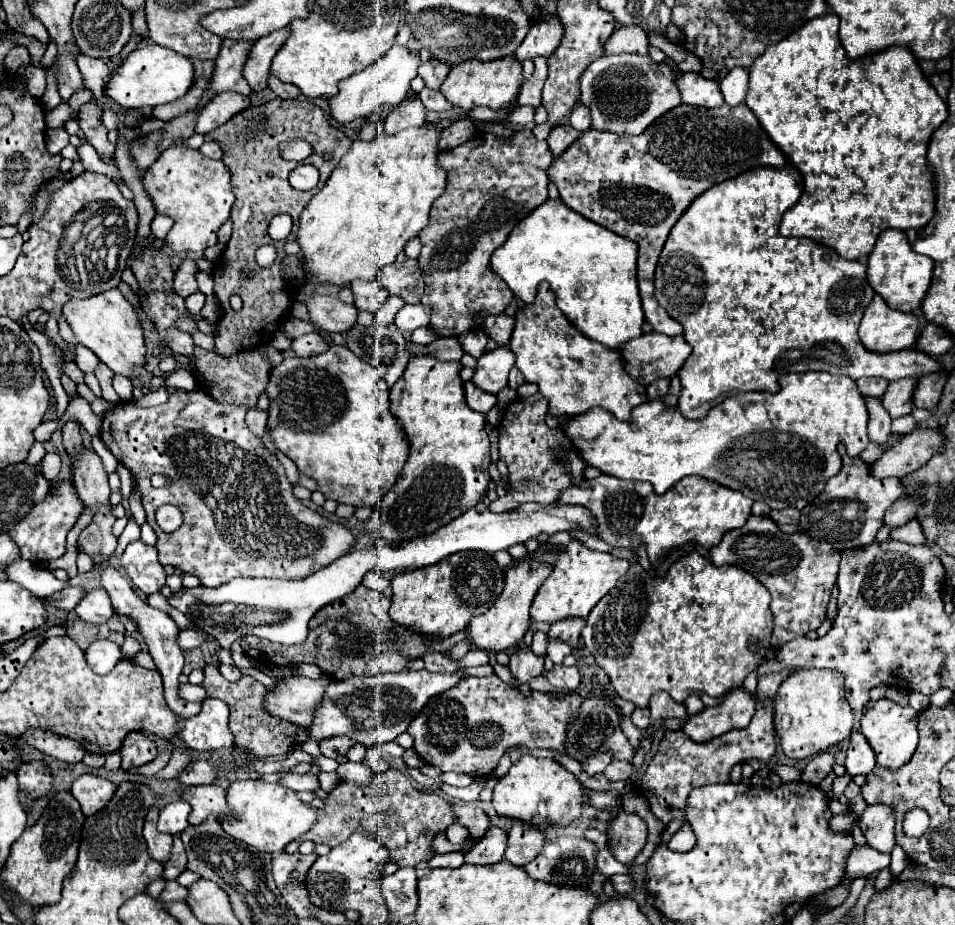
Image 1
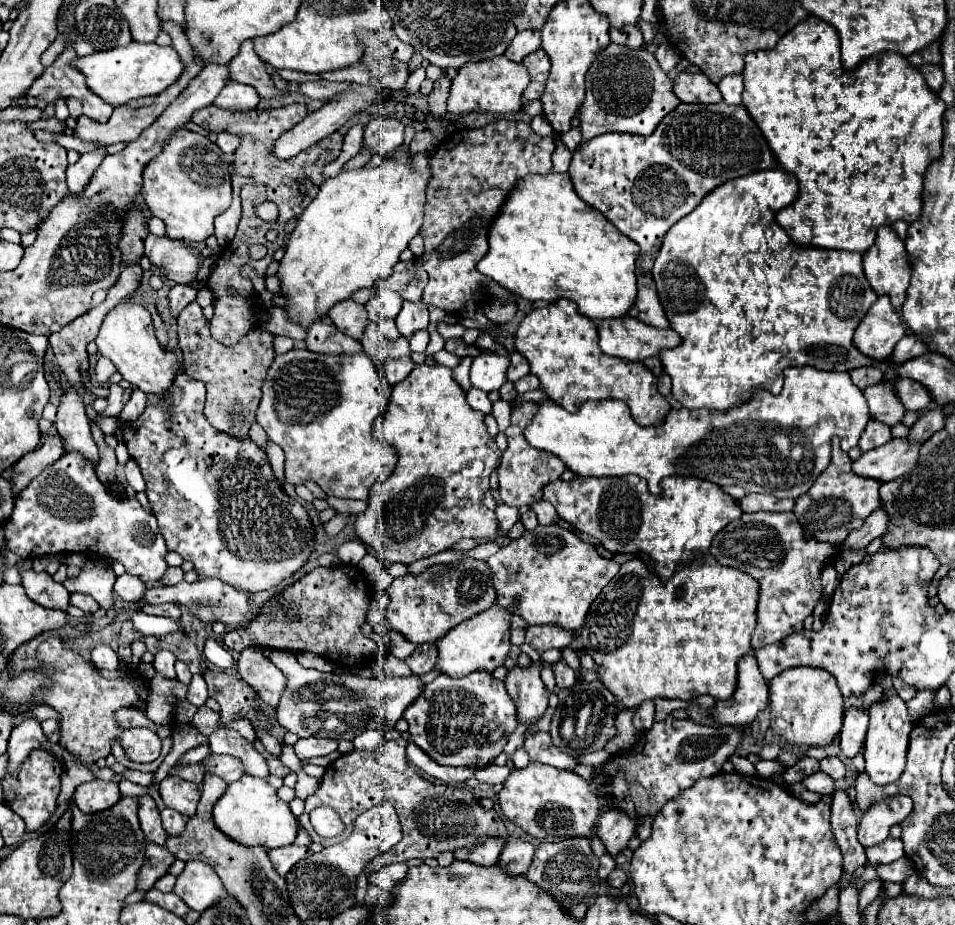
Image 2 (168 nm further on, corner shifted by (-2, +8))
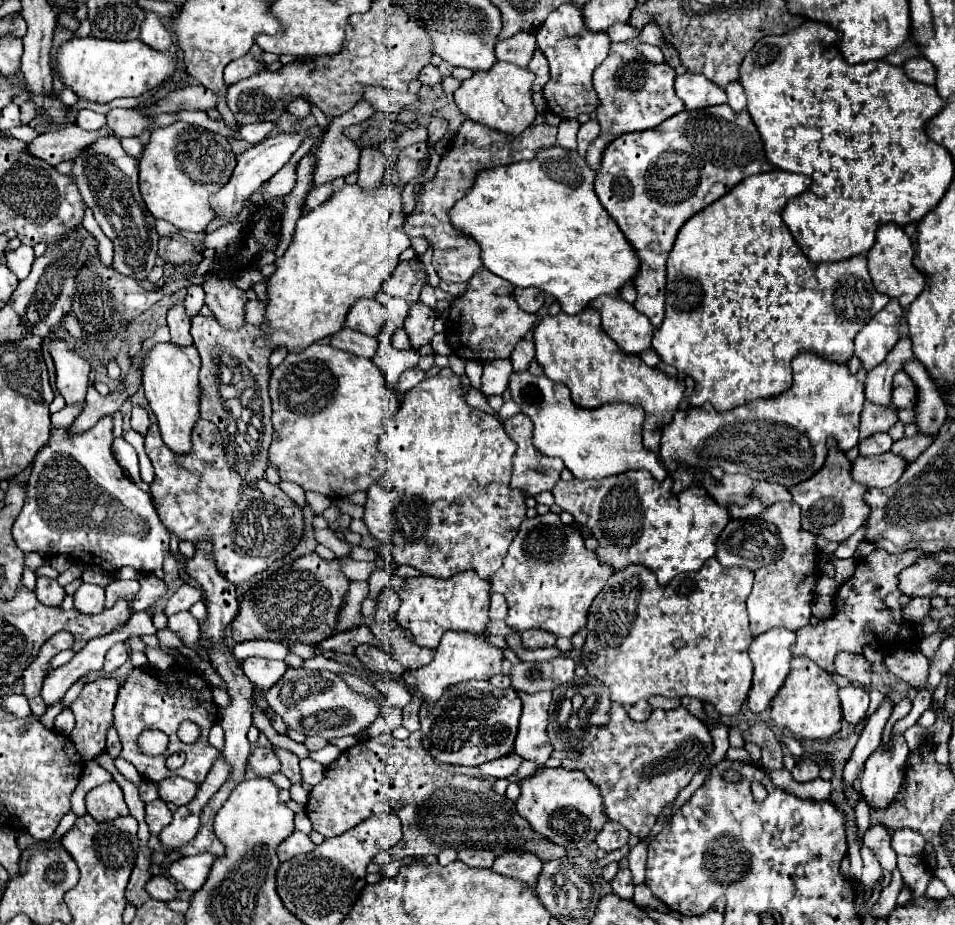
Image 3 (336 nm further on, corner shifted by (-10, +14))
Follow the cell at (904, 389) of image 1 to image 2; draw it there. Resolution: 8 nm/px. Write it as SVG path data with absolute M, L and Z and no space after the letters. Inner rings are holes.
M893 382L891 384L875 384L863 390L867 404L869 404L869 414L871 420L881 422L885 426L895 426L901 422L905 408L901 408L901 402L893 396Z

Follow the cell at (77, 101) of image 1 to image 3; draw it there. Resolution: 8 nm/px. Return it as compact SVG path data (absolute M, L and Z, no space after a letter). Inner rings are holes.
M79 110L77 124L85 130L97 130L97 128L105 126L105 114L97 114L93 110Z

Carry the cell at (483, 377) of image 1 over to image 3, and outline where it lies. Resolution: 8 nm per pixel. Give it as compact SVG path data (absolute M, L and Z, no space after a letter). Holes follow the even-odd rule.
M489 360L489 364L483 364L483 394L485 396L495 396L495 394L503 394L505 388L509 386L509 376L513 374L511 368L511 360Z

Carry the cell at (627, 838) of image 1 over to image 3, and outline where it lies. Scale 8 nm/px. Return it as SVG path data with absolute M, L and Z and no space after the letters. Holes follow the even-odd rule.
M607 820L603 830L595 838L597 846L603 848L605 852L611 852L611 850L617 850L617 848L625 846L627 840L629 840L629 830L621 828L621 824L613 824L611 820Z

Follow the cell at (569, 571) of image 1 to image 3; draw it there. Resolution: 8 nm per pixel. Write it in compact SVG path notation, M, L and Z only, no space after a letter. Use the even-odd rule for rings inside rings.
M553 512L545 516L525 518L521 522L521 528L511 542L507 556L503 560L503 566L493 574L493 592L499 592L505 596L509 606L509 616L505 622L515 628L517 632L529 630L529 628L541 628L547 632L553 632L555 636L573 636L579 628L587 624L587 612L595 596L605 588L609 576L613 574L613 568L609 564L601 564L597 560L597 554L593 550L585 548L585 540L579 534L577 528L567 526L561 522L561 518Z

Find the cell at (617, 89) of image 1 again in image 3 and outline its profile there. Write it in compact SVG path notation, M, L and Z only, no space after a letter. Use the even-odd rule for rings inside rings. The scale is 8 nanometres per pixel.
M627 42L611 44L609 56L601 62L601 66L597 66L593 74L593 86L599 96L599 106L595 114L601 124L597 140L593 140L593 144L589 144L587 148L587 162L593 170L599 168L605 146L617 136L625 132L655 128L667 118L685 110L685 104L681 104L681 100L677 100L677 94L673 92L675 76L677 74L669 64L653 64L645 60L635 46Z

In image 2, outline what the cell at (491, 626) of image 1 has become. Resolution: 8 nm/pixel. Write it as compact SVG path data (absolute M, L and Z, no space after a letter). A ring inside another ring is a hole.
M491 606L491 610L485 610L483 614L477 614L453 630L449 630L443 638L435 642L437 648L437 664L435 670L441 674L447 674L451 678L463 678L475 670L485 670L487 674L493 674L497 666L503 664L511 644L509 644L509 610L501 610L501 606Z

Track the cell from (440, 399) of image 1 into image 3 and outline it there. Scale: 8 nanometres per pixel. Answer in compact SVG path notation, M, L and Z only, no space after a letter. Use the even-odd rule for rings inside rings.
M445 366L405 394L397 414L379 438L379 448L389 458L389 470L367 490L363 522L369 534L391 548L397 564L413 566L423 574L449 578L463 570L475 570L481 578L491 578L501 568L527 510L525 494L509 488L511 458L517 446L509 440L501 422L471 408L465 402L461 376Z

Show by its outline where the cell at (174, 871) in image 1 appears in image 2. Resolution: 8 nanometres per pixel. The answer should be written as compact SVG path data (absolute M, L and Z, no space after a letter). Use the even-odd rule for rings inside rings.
M153 842L145 844L145 862L137 874L137 890L151 890L155 880L161 878L163 874L167 874L167 868L171 866L175 858L163 848L157 846Z

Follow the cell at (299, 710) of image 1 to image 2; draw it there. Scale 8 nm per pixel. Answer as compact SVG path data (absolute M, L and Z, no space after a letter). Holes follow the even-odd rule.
M254 647L241 652L237 666L239 666L241 678L249 686L253 686L257 696L265 704L275 708L279 702L281 690L285 688L285 674L277 670L277 666L269 658L265 658L261 652L257 652Z

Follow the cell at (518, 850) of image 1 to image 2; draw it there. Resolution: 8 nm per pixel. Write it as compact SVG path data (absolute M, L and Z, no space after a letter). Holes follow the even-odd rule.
M509 840L509 842L505 842L497 864L509 876L525 876L527 868L531 866L533 852L535 852L533 844L529 844L525 840Z

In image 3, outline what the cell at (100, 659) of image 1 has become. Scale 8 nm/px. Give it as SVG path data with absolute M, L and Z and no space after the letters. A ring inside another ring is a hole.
M119 642L119 644L115 644L115 646L107 652L103 670L105 670L105 672L113 672L113 670L117 670L117 668L127 660L127 658L129 658L127 648L125 648L125 644L123 644L123 642Z

